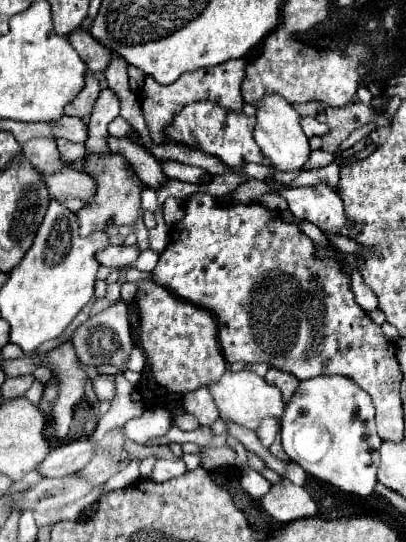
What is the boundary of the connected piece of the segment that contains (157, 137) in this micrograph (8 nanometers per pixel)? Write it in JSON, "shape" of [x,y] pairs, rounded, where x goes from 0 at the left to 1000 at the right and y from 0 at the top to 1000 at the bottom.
{"shape":[[[569,109],[559,116],[544,116],[539,124],[500,124],[490,131],[451,135],[421,157],[392,157],[392,153],[382,153],[382,146],[362,142],[357,161],[347,164],[342,179],[347,179],[347,197],[352,197],[352,208],[357,208],[357,223],[362,223],[377,264],[387,264],[387,268],[411,264],[401,242],[421,227],[426,212],[461,190],[475,190],[475,186],[490,186],[490,183],[520,183],[520,186],[539,190],[544,197],[559,197],[559,201],[589,208],[599,201],[594,149],[603,142],[603,120],[608,116],[599,109]]]}

